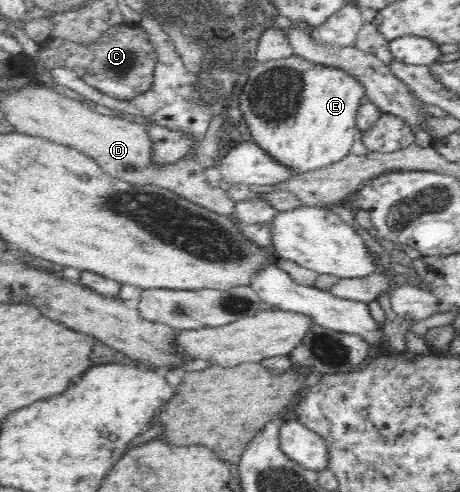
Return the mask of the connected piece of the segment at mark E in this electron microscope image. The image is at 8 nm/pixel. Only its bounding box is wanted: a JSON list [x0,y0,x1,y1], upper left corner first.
[238,53,367,173]

